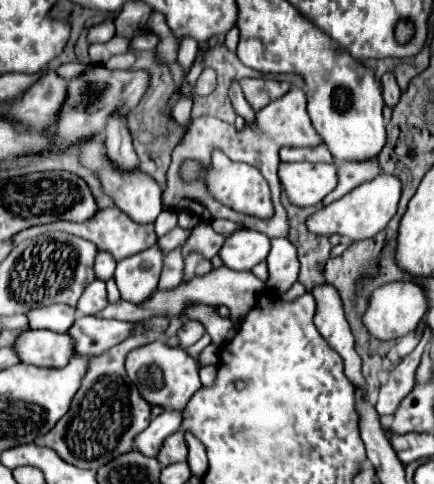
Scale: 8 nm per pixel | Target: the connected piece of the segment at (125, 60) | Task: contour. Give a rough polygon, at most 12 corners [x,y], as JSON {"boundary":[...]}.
{"boundary":[[134,52],[112,56],[110,70],[128,70],[136,62]]}

